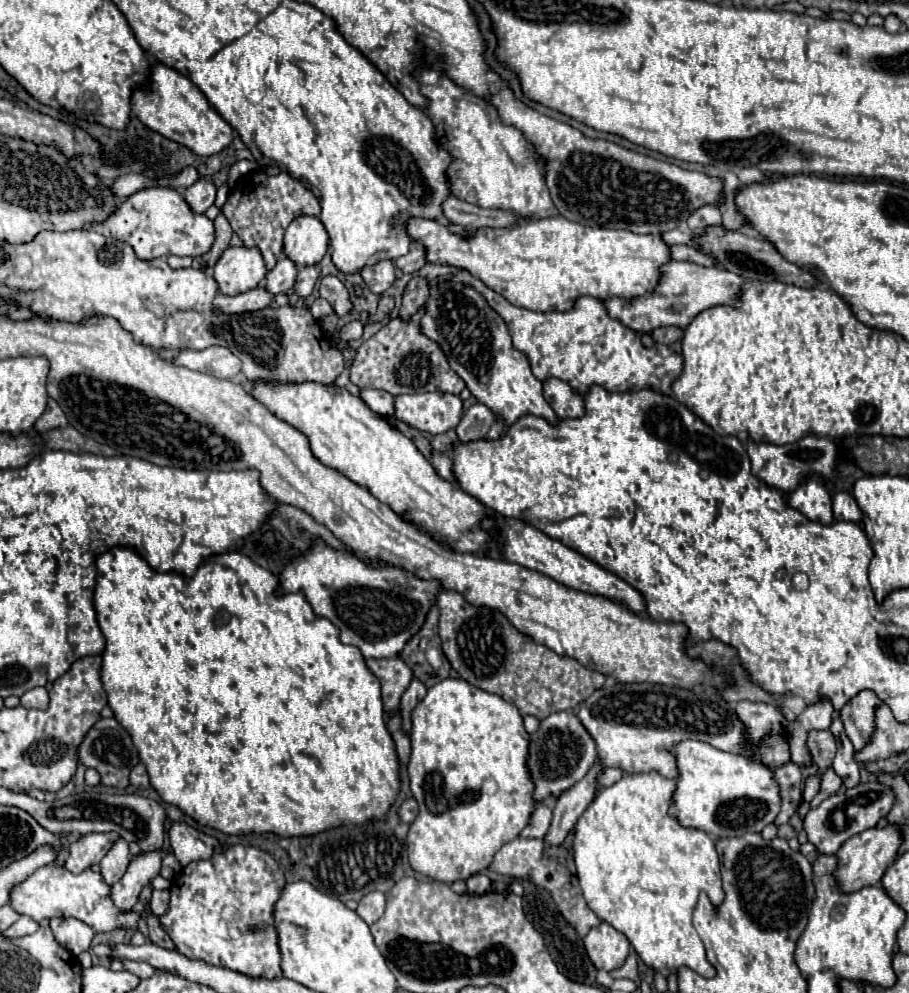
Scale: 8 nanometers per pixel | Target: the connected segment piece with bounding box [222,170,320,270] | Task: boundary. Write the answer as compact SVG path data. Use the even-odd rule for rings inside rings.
M254 170L234 184L222 212L232 224L232 230L242 238L244 246L260 248L266 270L272 270L282 254L282 238L288 224L302 214L320 216L320 204L318 198L290 174L280 172L278 176L268 176L264 170Z

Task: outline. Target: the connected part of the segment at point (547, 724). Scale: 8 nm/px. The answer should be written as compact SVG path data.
M556 712L546 716L540 722L538 732L534 732L530 738L528 768L536 784L534 798L540 802L550 794L562 794L564 790L580 782L594 762L596 762L596 744L574 712Z

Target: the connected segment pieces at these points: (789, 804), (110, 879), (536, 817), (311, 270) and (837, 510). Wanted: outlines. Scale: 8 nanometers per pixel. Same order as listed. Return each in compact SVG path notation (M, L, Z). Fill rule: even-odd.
M790 760L788 764L784 764L784 768L772 768L772 774L780 784L782 810L780 810L780 816L776 816L774 820L774 824L780 826L790 820L790 816L796 812L796 808L802 802L802 772L800 772L800 766Z
M118 838L112 842L112 848L106 852L106 856L102 858L100 862L100 868L102 868L102 876L106 880L106 884L114 884L118 882L126 868L128 868L128 862L130 862L130 852L128 852L128 842L124 838Z
M540 804L532 814L530 824L520 832L520 838L544 838L550 828L550 822L552 822L552 810Z
M314 264L314 266L300 266L298 268L298 280L294 284L294 290L300 298L306 298L312 294L314 286L316 286L316 280L320 278L320 266Z
M838 492L834 496L834 518L836 520L848 520L848 522L860 522L862 512L856 504L856 500L848 492Z

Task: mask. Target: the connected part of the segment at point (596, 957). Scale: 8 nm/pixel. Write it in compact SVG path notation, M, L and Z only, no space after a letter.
M600 922L586 934L584 948L596 968L610 972L624 964L630 952L630 942L614 926L610 926L608 922Z

